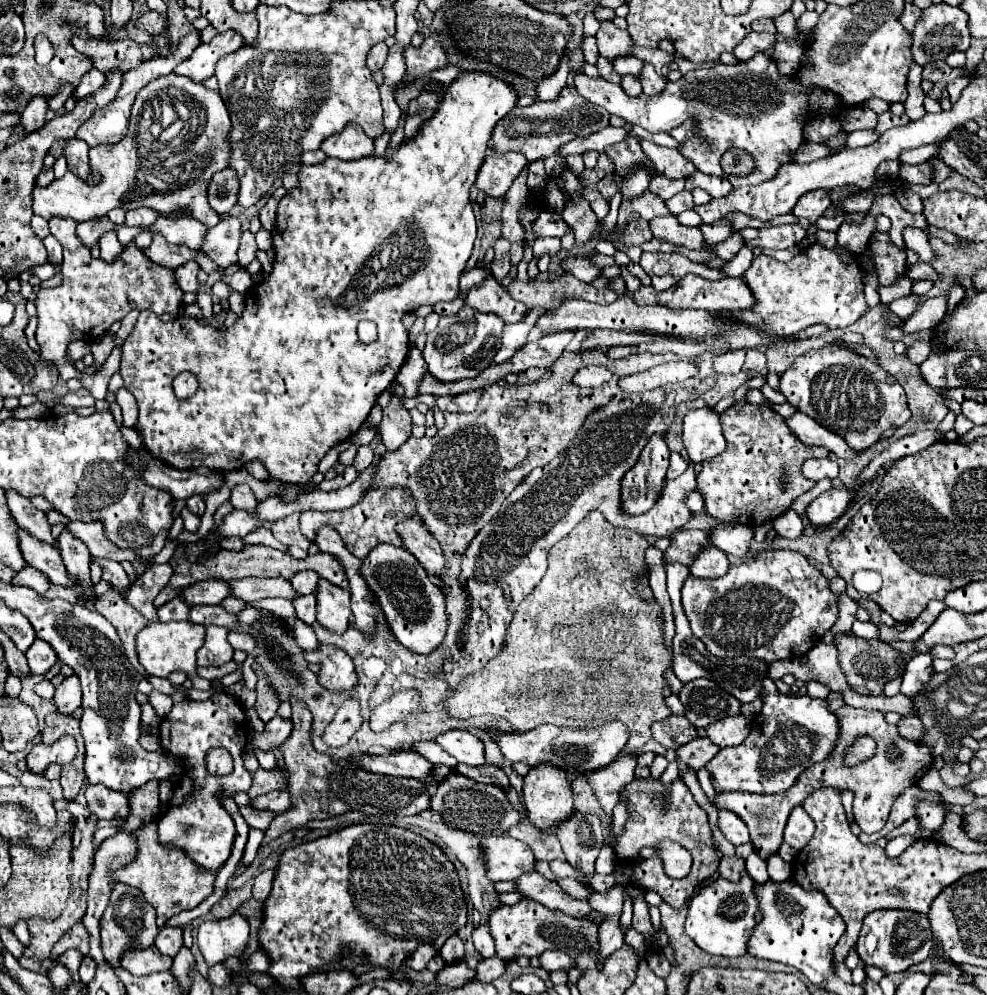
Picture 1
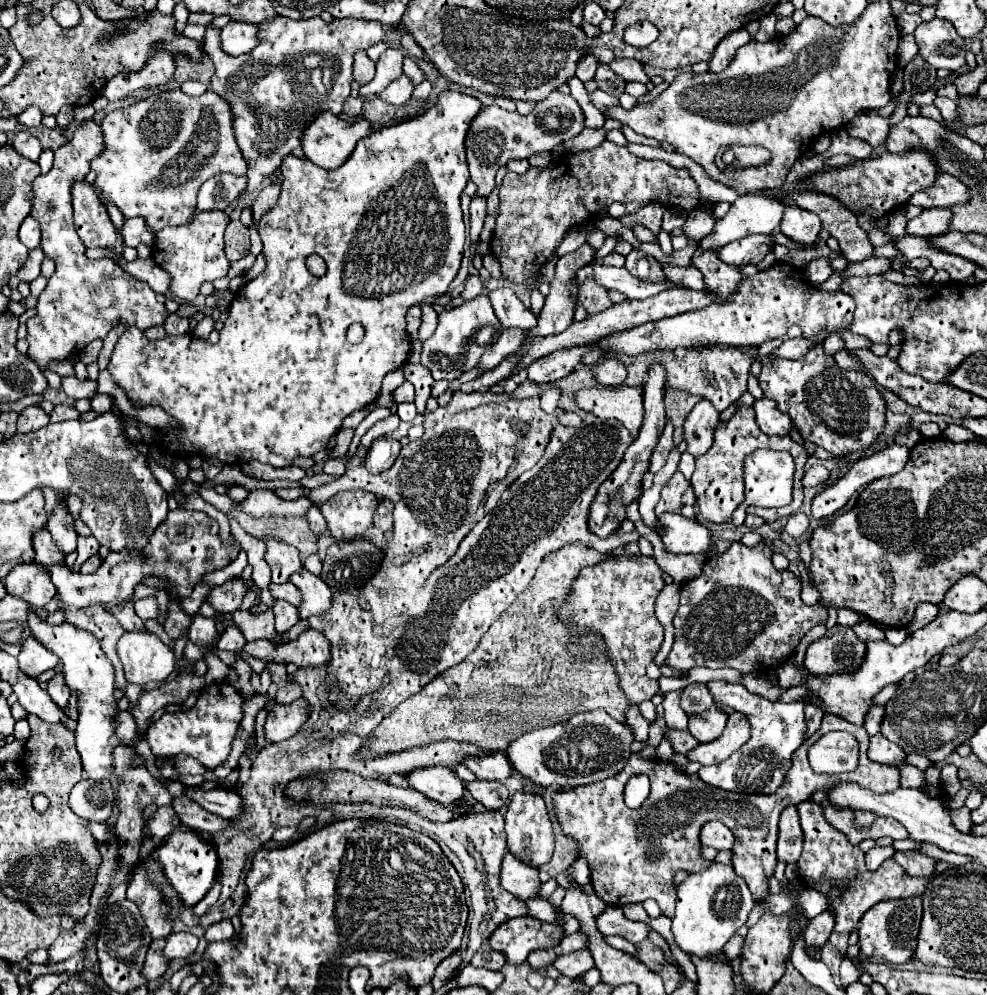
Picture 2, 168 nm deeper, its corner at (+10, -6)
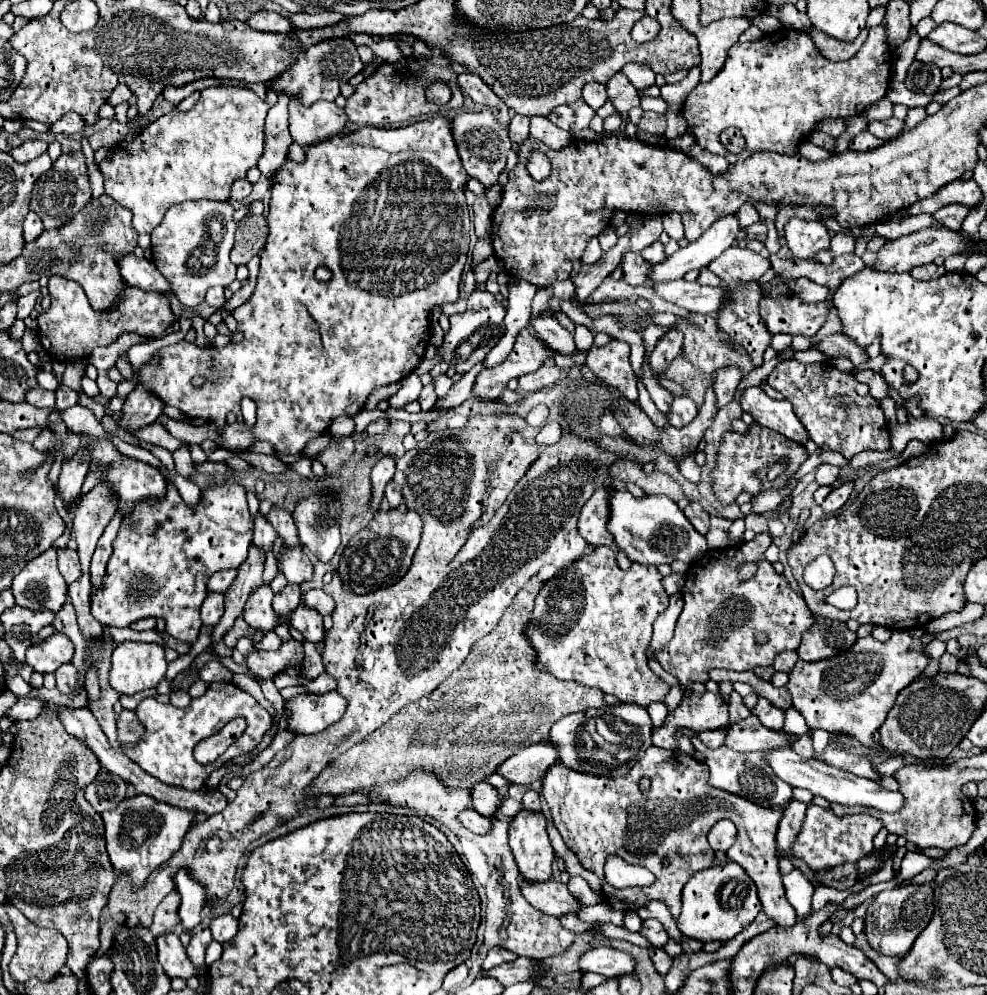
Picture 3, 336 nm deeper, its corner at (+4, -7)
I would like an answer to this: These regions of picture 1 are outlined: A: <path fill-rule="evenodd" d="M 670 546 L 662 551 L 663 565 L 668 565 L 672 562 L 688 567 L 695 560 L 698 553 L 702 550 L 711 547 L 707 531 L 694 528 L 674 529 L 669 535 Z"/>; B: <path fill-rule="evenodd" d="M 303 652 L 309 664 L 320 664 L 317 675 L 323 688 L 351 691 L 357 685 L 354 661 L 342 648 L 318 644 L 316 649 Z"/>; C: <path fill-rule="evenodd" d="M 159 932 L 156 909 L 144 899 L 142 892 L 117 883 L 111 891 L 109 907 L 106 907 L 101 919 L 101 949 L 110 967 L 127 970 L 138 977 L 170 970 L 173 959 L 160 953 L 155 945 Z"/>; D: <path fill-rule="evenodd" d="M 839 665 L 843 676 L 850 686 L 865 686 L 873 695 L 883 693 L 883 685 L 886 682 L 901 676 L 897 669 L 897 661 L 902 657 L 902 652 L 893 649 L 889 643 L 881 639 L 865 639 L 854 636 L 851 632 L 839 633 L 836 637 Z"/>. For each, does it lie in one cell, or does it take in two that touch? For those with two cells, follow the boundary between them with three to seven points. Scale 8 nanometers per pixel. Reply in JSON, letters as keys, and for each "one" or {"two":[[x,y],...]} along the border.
{"A":"one","B":"one","C":{"two":[[154,945],[135,947],[132,950],[128,950],[121,957],[121,968]]},"D":"one"}

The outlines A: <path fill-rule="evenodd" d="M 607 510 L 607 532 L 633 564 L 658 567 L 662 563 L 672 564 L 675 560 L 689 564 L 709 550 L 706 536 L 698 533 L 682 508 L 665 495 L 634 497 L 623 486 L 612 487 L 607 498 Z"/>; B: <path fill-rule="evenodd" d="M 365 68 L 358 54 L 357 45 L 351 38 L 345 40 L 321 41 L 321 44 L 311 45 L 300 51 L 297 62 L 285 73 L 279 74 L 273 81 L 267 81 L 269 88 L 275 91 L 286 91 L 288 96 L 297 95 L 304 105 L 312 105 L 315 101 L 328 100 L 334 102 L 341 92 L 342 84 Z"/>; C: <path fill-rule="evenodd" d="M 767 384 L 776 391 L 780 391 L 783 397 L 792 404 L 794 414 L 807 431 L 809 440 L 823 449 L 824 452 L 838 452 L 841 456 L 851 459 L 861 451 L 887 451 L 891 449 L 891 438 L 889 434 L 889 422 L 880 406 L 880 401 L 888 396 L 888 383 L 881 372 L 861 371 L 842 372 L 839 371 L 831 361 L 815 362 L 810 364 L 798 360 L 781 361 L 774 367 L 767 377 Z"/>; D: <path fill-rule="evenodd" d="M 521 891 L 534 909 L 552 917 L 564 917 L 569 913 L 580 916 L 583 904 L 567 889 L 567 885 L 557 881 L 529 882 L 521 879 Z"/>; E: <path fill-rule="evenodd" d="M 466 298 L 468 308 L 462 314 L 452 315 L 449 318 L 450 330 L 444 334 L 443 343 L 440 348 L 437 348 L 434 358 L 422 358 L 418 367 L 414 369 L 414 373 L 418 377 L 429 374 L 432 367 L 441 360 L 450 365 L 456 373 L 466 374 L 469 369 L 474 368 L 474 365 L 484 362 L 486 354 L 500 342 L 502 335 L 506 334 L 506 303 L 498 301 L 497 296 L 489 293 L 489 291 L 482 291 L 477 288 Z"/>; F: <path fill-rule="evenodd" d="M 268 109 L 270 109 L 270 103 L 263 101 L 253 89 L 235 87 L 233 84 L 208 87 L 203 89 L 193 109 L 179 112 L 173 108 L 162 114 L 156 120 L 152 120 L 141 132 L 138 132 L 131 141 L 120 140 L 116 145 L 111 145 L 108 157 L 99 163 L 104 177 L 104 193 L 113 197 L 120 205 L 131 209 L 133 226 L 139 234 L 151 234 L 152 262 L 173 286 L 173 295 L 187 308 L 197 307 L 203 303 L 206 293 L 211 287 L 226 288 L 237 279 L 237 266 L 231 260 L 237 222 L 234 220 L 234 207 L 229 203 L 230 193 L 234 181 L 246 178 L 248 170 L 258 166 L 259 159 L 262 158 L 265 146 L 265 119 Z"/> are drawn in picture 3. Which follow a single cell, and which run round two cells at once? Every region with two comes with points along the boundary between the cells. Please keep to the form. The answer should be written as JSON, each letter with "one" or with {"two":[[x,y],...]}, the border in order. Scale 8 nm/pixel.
{"A":"one","B":"one","C":{"two":[[853,372],[853,376],[858,381],[863,382],[868,387],[868,391],[879,402]]},"D":"one","E":"one","F":{"two":[[228,202],[210,199],[191,199],[173,204],[165,212],[161,221],[151,233]]}}

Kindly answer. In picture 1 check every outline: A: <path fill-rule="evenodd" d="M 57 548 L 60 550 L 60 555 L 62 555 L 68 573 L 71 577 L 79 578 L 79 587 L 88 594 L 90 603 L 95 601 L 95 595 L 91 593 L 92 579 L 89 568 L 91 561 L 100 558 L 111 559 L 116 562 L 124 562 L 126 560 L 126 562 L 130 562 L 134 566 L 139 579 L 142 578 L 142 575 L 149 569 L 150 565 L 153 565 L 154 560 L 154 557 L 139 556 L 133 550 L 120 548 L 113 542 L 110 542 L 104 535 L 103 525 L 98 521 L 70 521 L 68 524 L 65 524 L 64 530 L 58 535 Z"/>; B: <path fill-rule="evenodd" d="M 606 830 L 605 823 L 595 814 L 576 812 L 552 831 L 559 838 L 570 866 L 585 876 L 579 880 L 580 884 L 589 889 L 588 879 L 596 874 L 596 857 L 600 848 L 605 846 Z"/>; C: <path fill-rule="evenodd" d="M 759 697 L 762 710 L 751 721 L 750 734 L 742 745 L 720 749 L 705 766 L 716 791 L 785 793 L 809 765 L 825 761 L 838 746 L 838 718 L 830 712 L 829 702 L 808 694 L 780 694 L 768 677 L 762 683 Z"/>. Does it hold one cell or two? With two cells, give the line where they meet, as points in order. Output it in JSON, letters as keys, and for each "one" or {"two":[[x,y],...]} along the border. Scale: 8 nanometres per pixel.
{"A":{"two":[[65,528],[85,545],[89,554],[94,559]]},"B":"one","C":"one"}

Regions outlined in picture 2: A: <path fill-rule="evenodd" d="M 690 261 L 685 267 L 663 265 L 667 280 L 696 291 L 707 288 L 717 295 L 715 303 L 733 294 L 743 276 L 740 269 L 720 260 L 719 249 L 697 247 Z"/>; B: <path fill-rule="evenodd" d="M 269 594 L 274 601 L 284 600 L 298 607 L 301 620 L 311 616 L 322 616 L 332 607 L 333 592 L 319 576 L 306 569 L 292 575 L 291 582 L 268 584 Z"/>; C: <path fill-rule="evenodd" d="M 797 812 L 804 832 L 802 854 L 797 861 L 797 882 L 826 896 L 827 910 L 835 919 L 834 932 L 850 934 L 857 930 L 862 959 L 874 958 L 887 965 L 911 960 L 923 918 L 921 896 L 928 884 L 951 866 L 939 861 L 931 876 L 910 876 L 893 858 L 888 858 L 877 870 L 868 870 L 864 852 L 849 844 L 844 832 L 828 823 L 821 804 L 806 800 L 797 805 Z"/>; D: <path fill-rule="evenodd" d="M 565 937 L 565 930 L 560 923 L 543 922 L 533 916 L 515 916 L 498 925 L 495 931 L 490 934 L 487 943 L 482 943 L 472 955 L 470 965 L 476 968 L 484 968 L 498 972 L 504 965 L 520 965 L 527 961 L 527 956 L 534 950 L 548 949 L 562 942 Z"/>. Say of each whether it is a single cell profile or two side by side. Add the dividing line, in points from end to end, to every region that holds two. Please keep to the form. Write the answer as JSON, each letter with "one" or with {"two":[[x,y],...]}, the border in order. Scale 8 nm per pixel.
{"A":{"two":[[690,265],[693,265],[701,273],[706,287]]},"B":{"two":[[290,583],[300,594],[299,607]]},"C":{"two":[[920,897],[885,899],[882,902],[878,902],[861,916],[856,929]]},"D":{"two":[[487,943],[491,949],[502,954],[507,962]]}}

